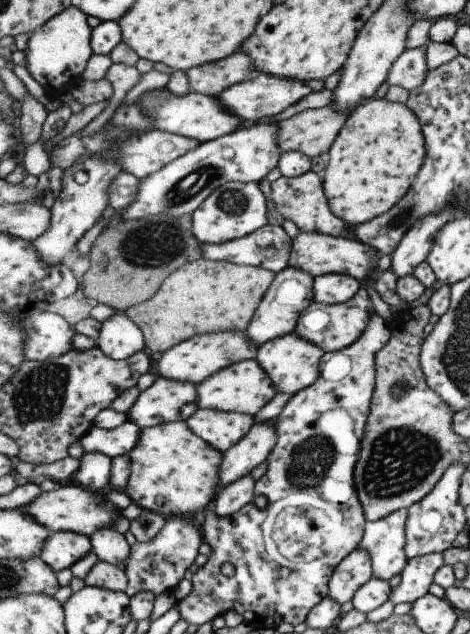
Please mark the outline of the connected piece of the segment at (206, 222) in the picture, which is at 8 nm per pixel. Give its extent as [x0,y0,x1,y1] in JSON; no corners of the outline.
[192,182,269,244]

